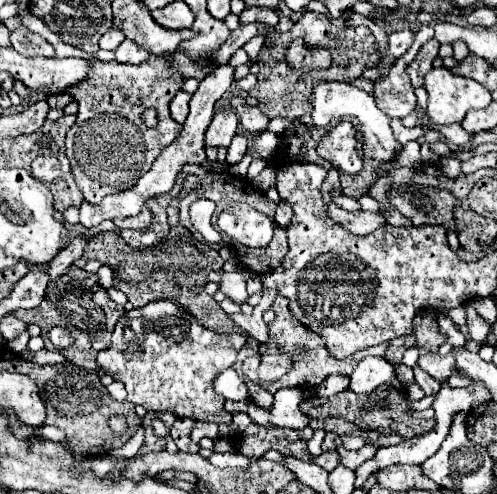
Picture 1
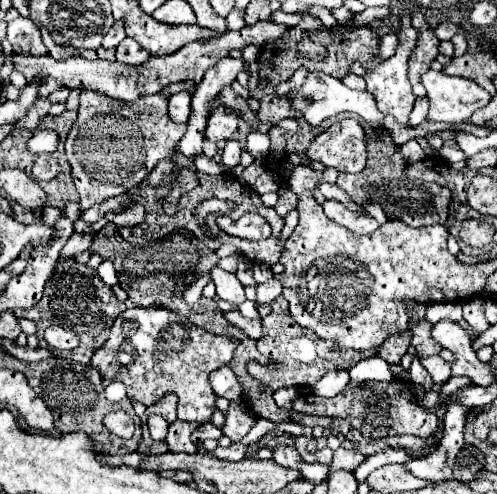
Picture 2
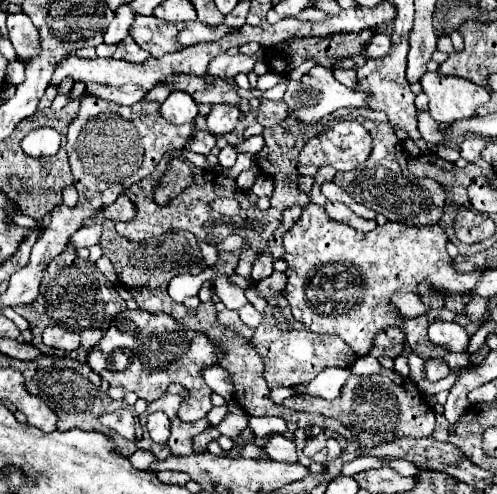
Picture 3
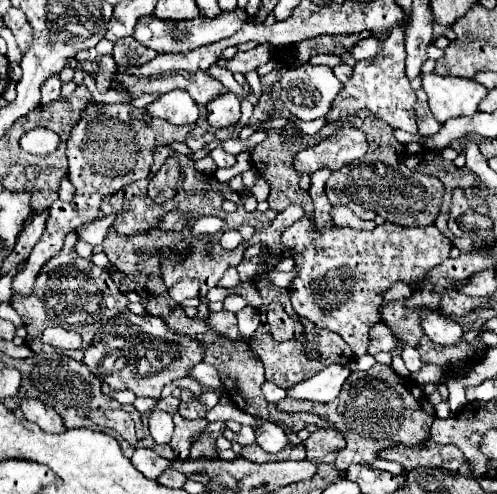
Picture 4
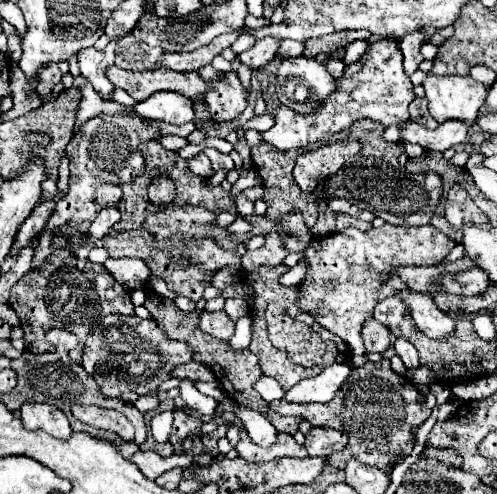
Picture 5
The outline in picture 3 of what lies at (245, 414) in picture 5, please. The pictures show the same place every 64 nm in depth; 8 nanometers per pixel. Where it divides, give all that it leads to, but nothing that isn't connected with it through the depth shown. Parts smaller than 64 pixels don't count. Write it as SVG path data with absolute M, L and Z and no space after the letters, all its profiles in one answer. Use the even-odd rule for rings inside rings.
M272 432L266 436L264 452L272 460L282 460L282 462L296 462L298 460L298 452L296 452L294 442L288 440L286 436L282 436L280 432Z

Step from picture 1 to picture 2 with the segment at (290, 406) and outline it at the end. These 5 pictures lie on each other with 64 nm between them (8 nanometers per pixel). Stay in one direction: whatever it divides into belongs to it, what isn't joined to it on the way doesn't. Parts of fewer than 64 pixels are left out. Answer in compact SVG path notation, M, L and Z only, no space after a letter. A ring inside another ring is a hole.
M280 388L274 392L274 400L280 408L290 408L292 400L298 396L298 388Z

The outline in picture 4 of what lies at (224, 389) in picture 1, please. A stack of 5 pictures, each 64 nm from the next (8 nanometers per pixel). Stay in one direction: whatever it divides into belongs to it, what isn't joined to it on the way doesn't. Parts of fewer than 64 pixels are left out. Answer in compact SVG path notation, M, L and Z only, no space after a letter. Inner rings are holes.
M204 362L196 364L192 370L190 370L190 376L196 378L200 384L204 386L210 386L210 388L216 388L216 390L222 390L222 382L220 382L220 376L218 376L218 370L214 366L208 366Z

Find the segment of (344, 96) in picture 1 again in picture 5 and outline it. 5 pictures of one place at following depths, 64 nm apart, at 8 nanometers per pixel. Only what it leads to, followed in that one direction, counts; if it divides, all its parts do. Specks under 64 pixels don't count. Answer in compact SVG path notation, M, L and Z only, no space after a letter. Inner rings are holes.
M306 56L282 60L274 76L280 104L290 106L298 114L310 114L334 88L336 84L328 70Z

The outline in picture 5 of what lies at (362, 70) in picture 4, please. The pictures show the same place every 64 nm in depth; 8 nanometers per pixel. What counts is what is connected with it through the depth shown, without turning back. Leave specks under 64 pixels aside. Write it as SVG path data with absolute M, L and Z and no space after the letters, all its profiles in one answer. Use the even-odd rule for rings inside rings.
M382 38L370 43L366 54L358 62L346 66L342 78L336 80L336 90L324 100L320 110L312 112L312 116L300 116L288 106L278 106L274 112L276 124L264 132L264 142L274 146L278 152L286 152L322 142L324 138L340 134L364 118L382 122L384 126L400 124L410 118L408 104L414 98L412 82L402 70L402 52L398 50L398 42L392 38Z

